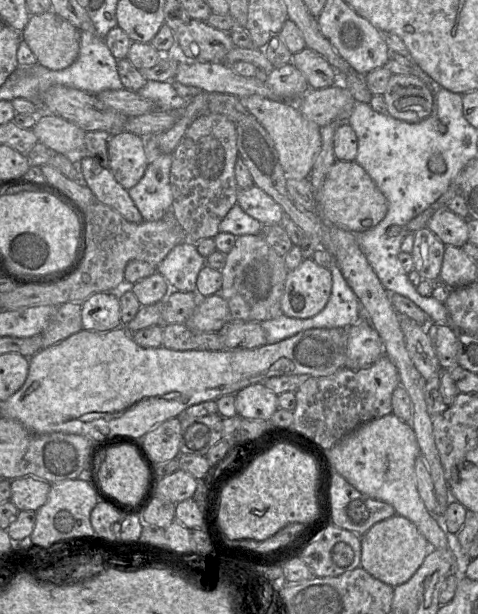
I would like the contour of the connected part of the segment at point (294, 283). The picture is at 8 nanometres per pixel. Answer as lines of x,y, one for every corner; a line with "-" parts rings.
312,258
303,260
287,274
281,299
282,313
297,319
314,317
328,303
332,286
330,269
319,266

